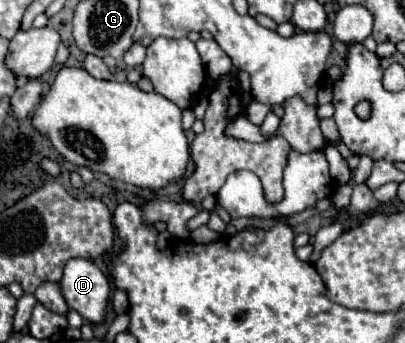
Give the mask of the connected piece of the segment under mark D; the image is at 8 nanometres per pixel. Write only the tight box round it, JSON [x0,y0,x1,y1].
[59,257,109,323]

